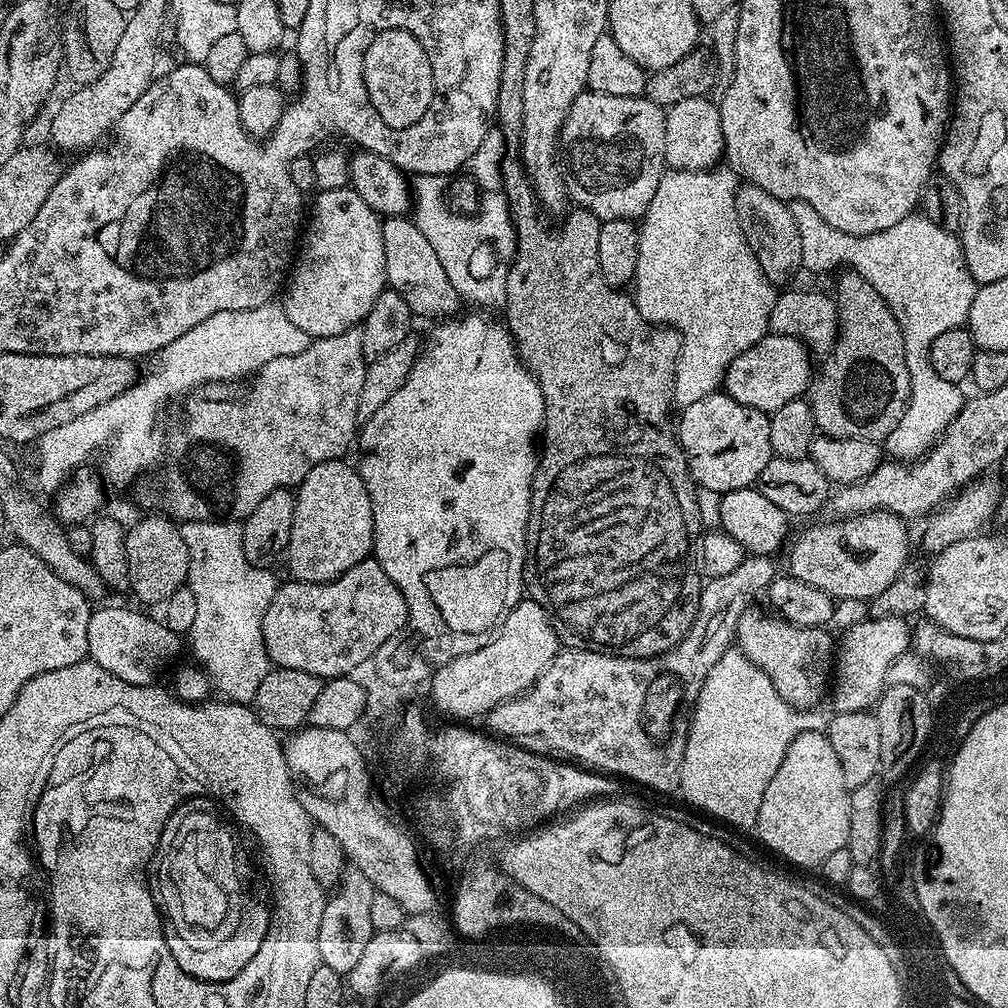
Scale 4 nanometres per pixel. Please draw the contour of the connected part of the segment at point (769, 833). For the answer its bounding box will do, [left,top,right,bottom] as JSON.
[754,731,850,868]

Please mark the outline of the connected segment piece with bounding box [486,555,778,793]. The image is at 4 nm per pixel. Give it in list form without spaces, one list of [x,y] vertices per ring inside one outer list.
[[[749,555],[738,566],[738,570],[725,576],[711,577],[701,587],[698,614],[690,630],[669,652],[646,658],[630,658],[611,656],[605,652],[587,652],[581,648],[561,651],[528,691],[494,706],[494,710],[488,712],[487,731],[543,756],[575,762],[585,769],[599,770],[616,778],[625,776],[656,792],[675,793],[686,750],[688,722],[698,694],[706,682],[706,676],[718,663],[718,658],[722,658],[722,654],[733,647],[736,627],[745,612],[753,607],[755,600],[752,599],[759,592],[761,595],[776,579],[776,562],[770,556]]]

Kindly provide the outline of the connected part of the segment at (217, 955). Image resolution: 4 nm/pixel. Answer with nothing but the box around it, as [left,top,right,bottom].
[162,904,274,984]

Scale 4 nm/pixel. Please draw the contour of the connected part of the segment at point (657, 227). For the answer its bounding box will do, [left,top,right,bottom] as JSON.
[634,166,778,409]

